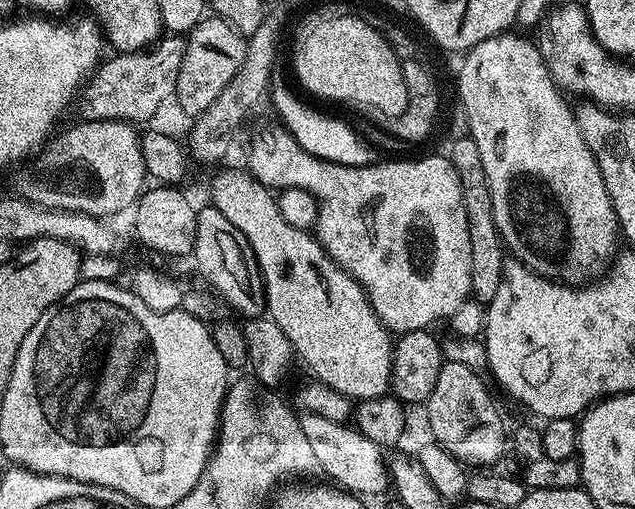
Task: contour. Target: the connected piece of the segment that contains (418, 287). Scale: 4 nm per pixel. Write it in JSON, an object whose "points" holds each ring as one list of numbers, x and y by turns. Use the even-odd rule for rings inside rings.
{"points":[[274,123,256,135,255,142,252,143,251,150,247,153,245,165,255,180,272,190,282,191,289,187,301,187,301,191,309,191,309,195,313,195,319,200,319,214,313,230,315,240,319,241,323,250,367,293,373,311,381,319,383,326,390,329,392,334,431,329,434,321,446,322,453,315,453,311,457,311,457,307,461,307,461,303,472,296,471,280,469,279,469,227,465,215,461,179,446,156,419,157,416,161,384,161,383,159,367,166,343,166,341,163,329,162,305,151,305,148,301,147,289,130,283,128,279,123]]}

